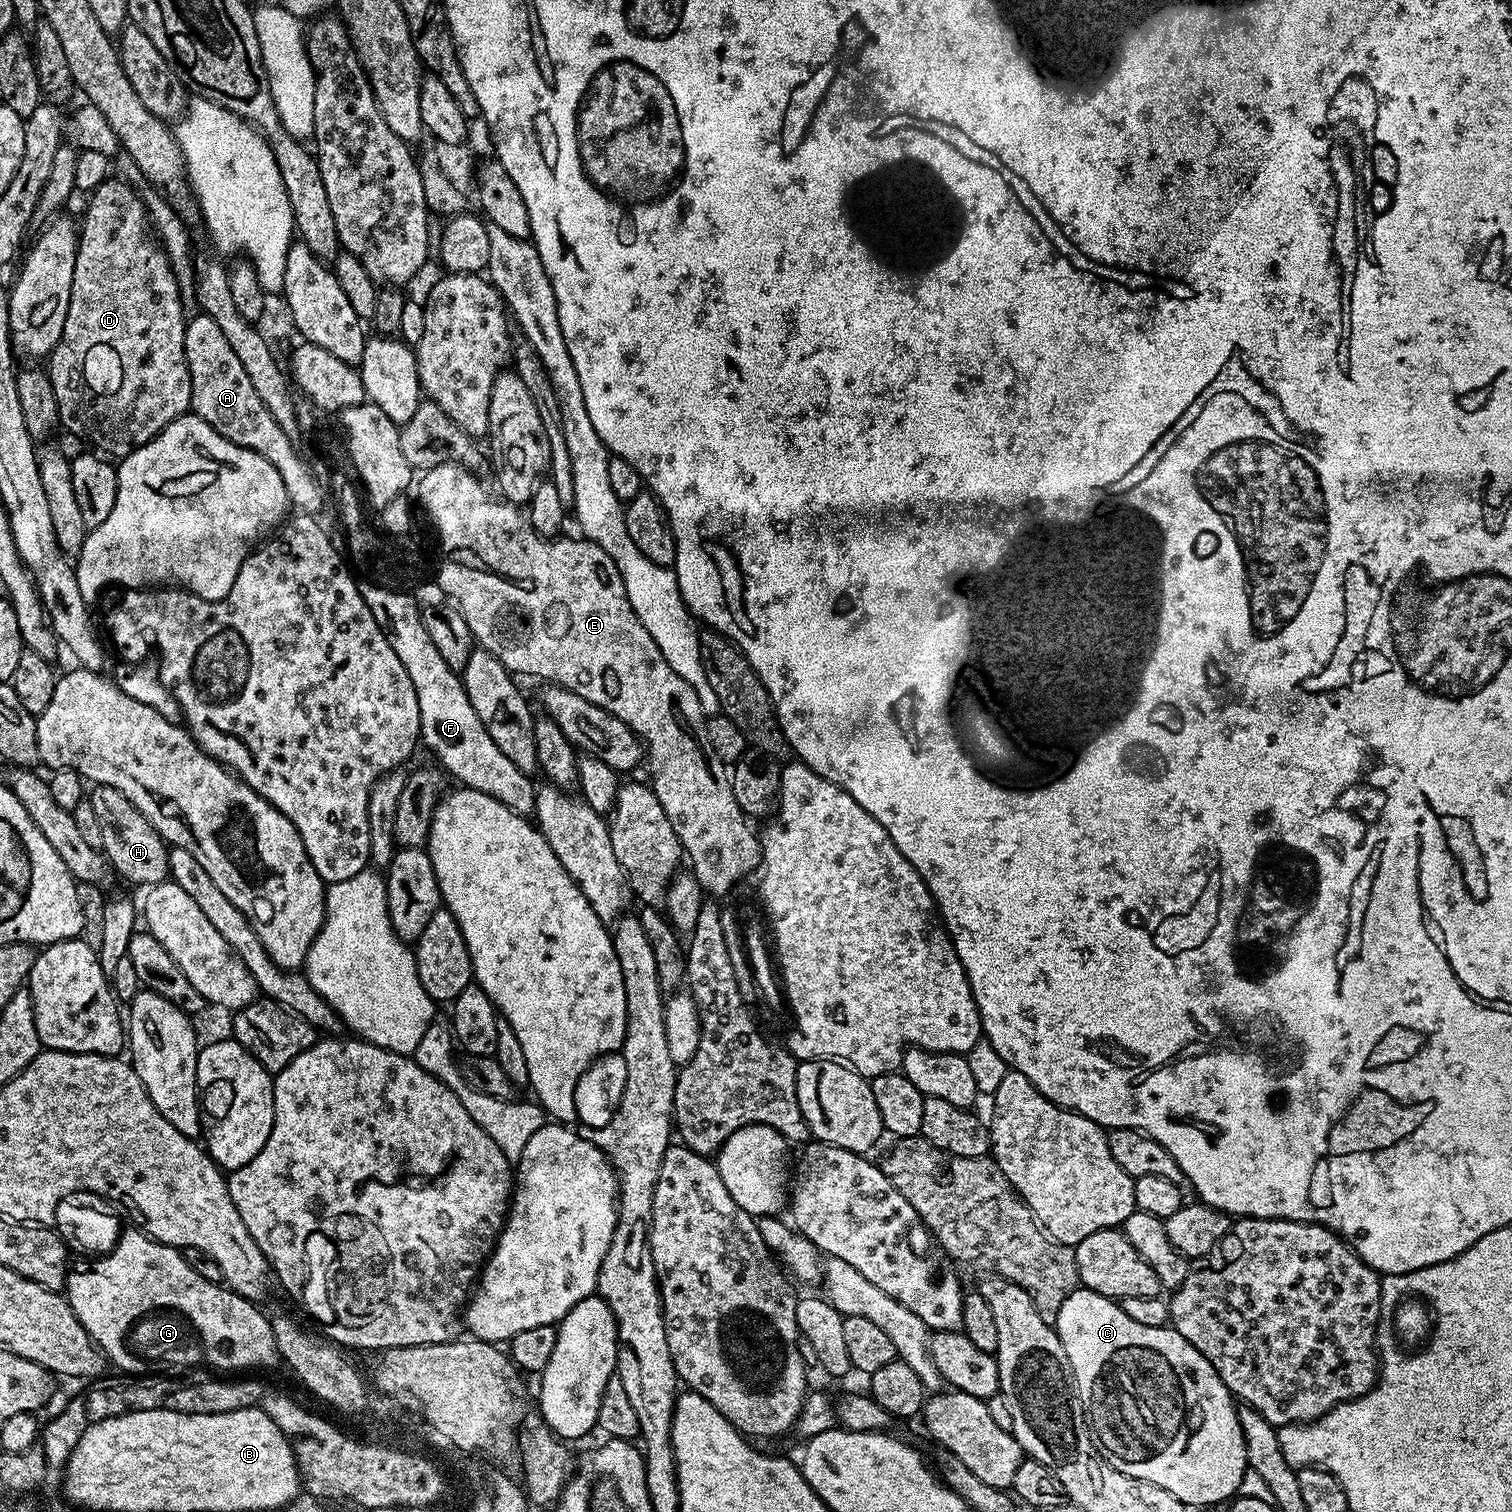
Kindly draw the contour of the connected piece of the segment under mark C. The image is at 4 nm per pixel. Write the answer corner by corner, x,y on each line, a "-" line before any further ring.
1083,1286
1077,1287
1076,1291
1070,1294
1070,1298
1066,1298
1066,1302
1062,1302
1062,1310
1058,1310
1058,1318
1054,1327
1062,1342
1062,1350
1066,1350
1066,1358
1072,1367
1072,1381
1076,1384
1076,1396
1084,1411
1084,1418
1088,1421
1092,1440
1102,1454
1102,1458
1106,1462
1110,1462
1110,1466
1114,1466
1114,1470
1122,1470
1122,1474
1130,1474
1130,1478
1142,1478
1142,1482
1154,1482
1154,1486
1162,1486
1162,1490
1170,1490
1170,1494
1174,1494
1174,1498
1178,1498
1183,1504
1189,1506
1220,1503
1223,1505
1241,1491
1240,1483
1244,1480
1244,1472
1246,1476
1249,1471
1249,1466
1234,1397
1214,1370
1214,1366
1210,1366
1208,1359
1198,1350
1194,1350
1194,1346
1190,1346
1190,1342
1186,1342
1186,1338
1182,1338
1182,1334
1178,1334
1171,1326
1162,1328
1142,1326
1140,1323
1134,1322
1134,1318
1130,1318
1130,1314
1123,1312
1119,1303
1112,1297
1103,1296

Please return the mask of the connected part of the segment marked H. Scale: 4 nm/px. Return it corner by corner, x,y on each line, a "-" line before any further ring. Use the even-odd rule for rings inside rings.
97,784
91,789
90,799
92,809
98,818
98,827
102,829
102,851
108,858
108,863
116,868
128,880
136,884
151,886
165,883
168,874
169,845
150,826
150,822
132,805
130,798
114,786

